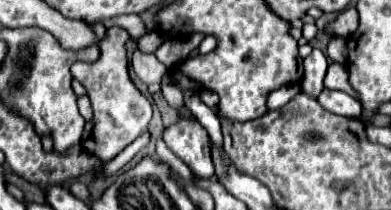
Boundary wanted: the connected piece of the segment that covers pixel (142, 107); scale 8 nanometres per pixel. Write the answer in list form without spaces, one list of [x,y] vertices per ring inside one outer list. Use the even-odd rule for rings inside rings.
[[[110,27],[106,33],[106,39],[102,39],[102,45],[100,45],[100,59],[96,63],[72,65],[72,75],[86,87],[90,103],[92,103],[92,111],[94,111],[92,121],[86,123],[82,145],[86,153],[100,159],[102,163],[108,163],[126,145],[138,139],[152,117],[150,101],[134,87],[134,83],[128,77],[128,59],[126,59],[126,47],[124,47],[128,39],[130,35],[122,27]]]

